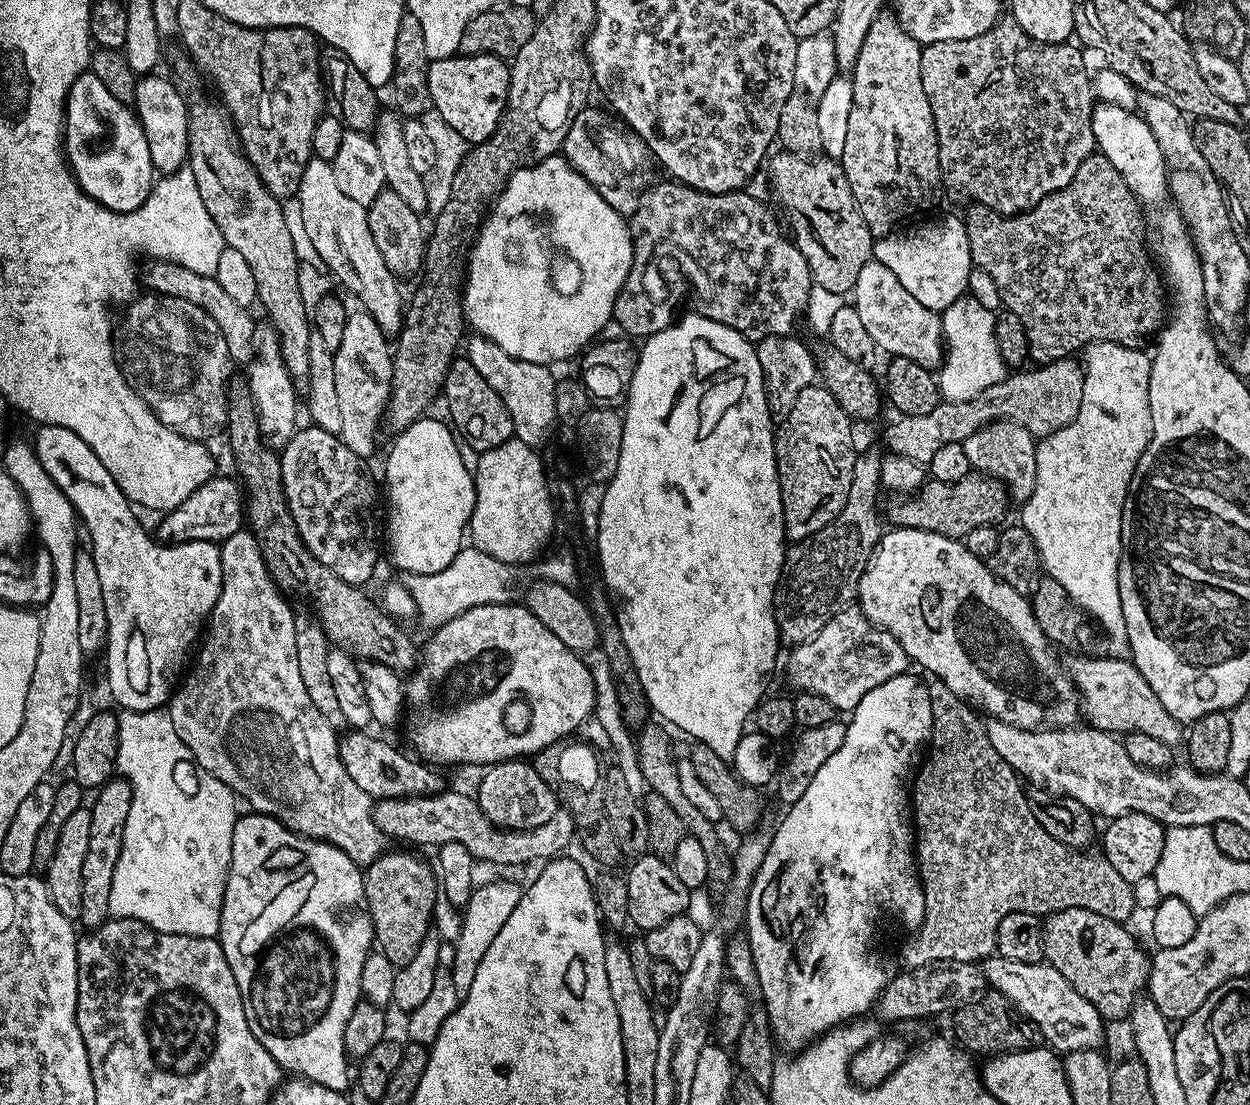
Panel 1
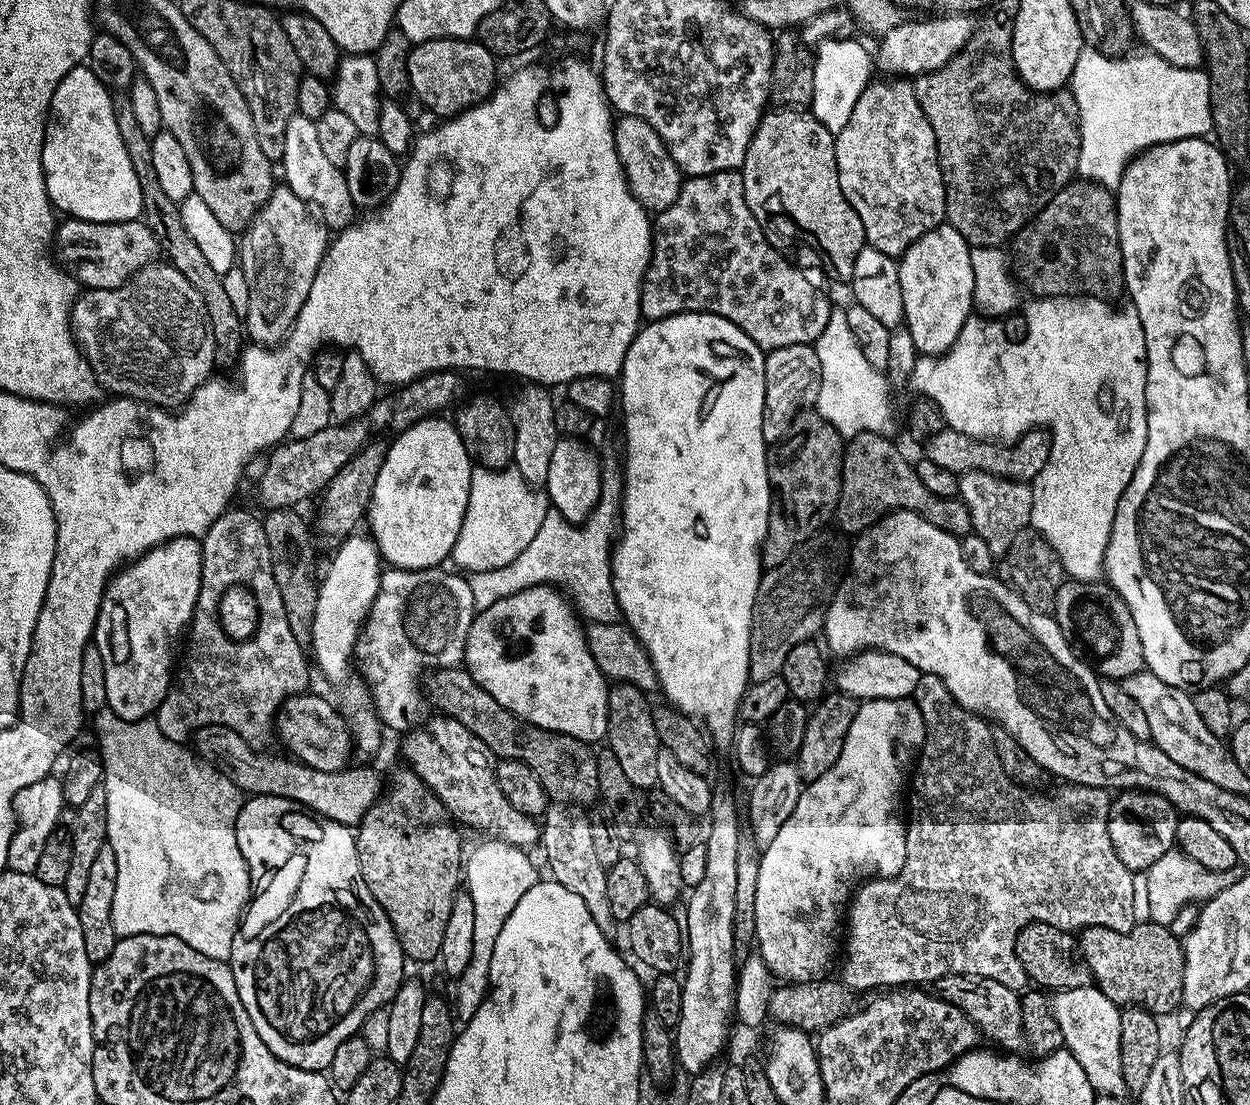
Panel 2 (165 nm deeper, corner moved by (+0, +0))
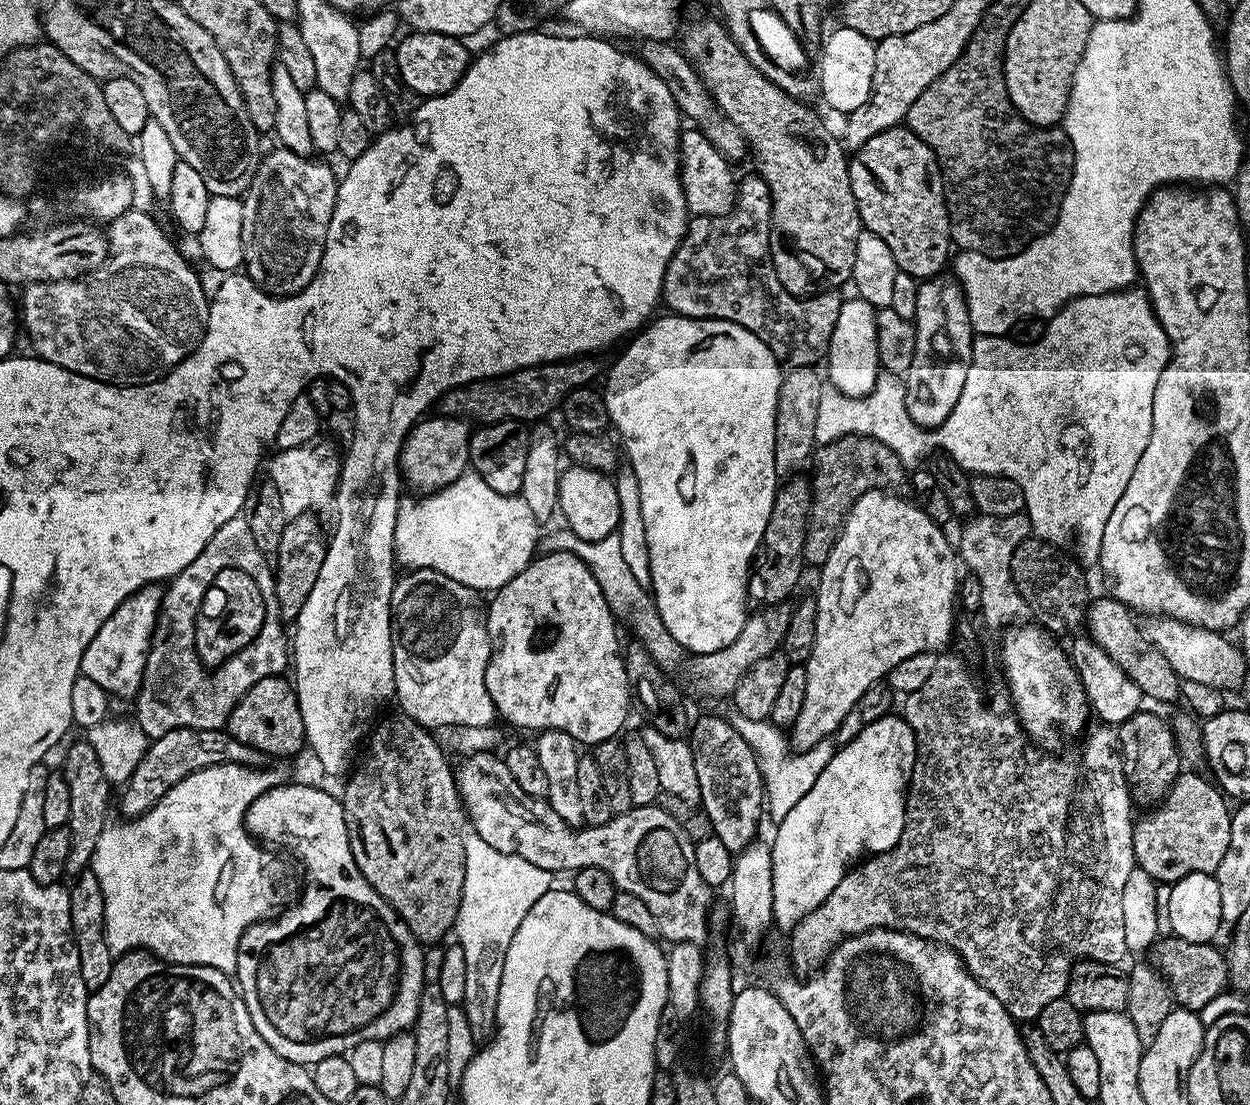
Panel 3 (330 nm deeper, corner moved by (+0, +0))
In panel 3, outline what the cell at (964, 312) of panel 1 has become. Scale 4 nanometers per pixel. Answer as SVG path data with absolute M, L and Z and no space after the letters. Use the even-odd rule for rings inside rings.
M1133 286L1122 292L1107 292L1093 296L1080 296L1064 305L1055 316L1047 321L1042 338L1036 344L1018 344L1008 336L976 336L972 342L970 370L966 370L966 386L962 386L962 394L958 397L958 406L950 410L950 418L942 422L940 427L925 429L912 422L906 410L905 381L892 373L882 372L875 382L874 390L864 396L846 396L837 388L826 386L819 398L818 418L815 419L814 434L817 445L829 444L840 437L849 435L873 437L876 441L888 446L901 464L912 468L926 461L931 453L942 451L968 474L977 476L1005 476L1016 481L1024 495L1024 512L1032 524L1032 531L1039 539L1049 540L1057 546L1063 545L1076 535L1076 544L1080 547L1079 559L1085 565L1099 565L1100 550L1104 546L1106 522L1114 514L1114 506L1126 494L1126 486L1130 486L1130 478L1134 478L1134 470L1138 470L1138 461L1146 454L1146 442L1152 437L1152 419L1154 418L1154 390L1162 378L1162 370L1166 370L1171 360L1172 348L1168 345L1168 332L1162 330L1160 318L1152 308L1149 293L1143 287Z

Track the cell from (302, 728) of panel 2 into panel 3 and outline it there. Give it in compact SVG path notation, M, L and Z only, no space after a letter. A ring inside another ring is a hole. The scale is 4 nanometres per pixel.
M283 675L267 676L262 678L262 682L258 682L254 686L250 686L250 690L236 704L236 709L232 712L232 716L227 722L227 727L232 735L238 738L238 742L248 744L257 752L268 756L296 756L306 748L304 738L304 715L300 713L298 706L298 698L296 690L291 679L285 678Z

